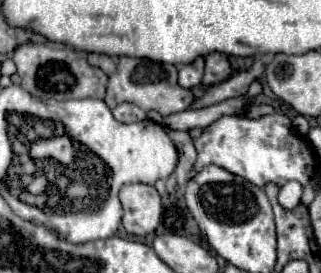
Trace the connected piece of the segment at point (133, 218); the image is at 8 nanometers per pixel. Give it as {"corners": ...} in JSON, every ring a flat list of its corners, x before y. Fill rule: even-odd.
{"corners":[[124,185,120,189,120,201,124,209,122,227,128,233,142,237,156,231,162,215,162,203,152,185]]}

